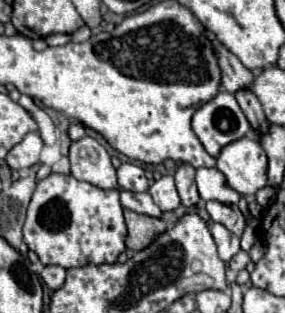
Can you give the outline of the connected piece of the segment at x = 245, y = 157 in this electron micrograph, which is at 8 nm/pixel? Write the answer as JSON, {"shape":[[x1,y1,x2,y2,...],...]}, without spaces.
{"shape":[[252,136,228,144,220,152,216,168,224,174,226,184,240,196,252,196,266,186,268,158,260,142]]}

